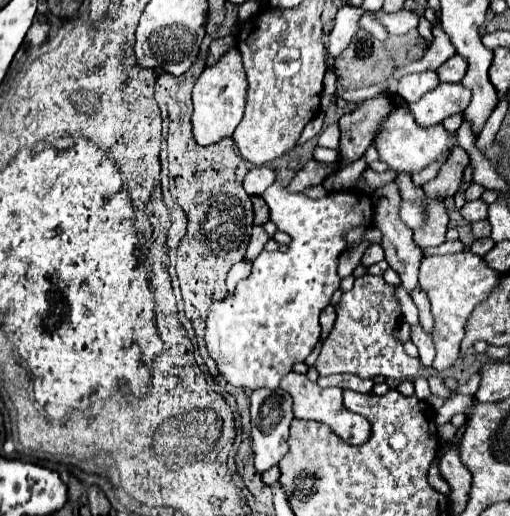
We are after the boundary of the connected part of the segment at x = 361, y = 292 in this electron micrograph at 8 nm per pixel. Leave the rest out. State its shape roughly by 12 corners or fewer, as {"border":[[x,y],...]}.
{"border":[[358,277],[314,365],[320,375],[410,379],[392,335],[394,287]]}

